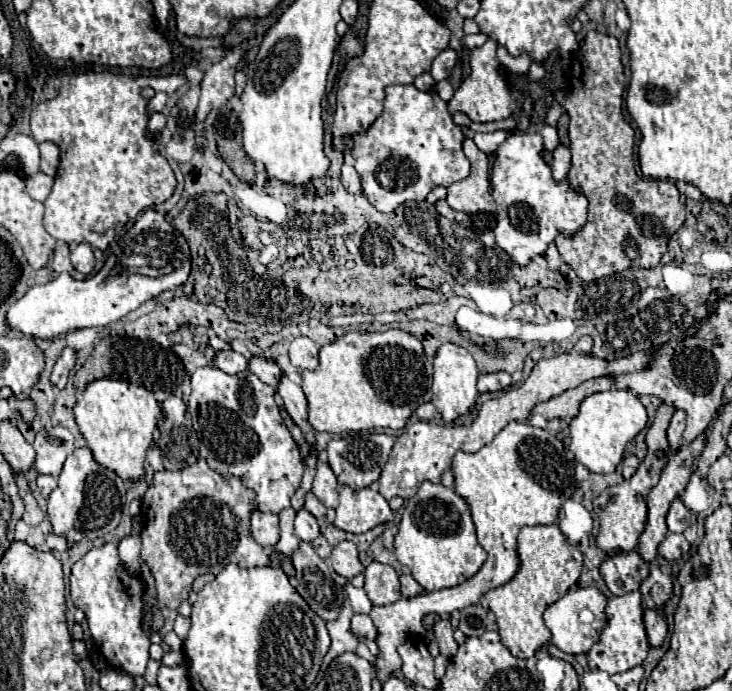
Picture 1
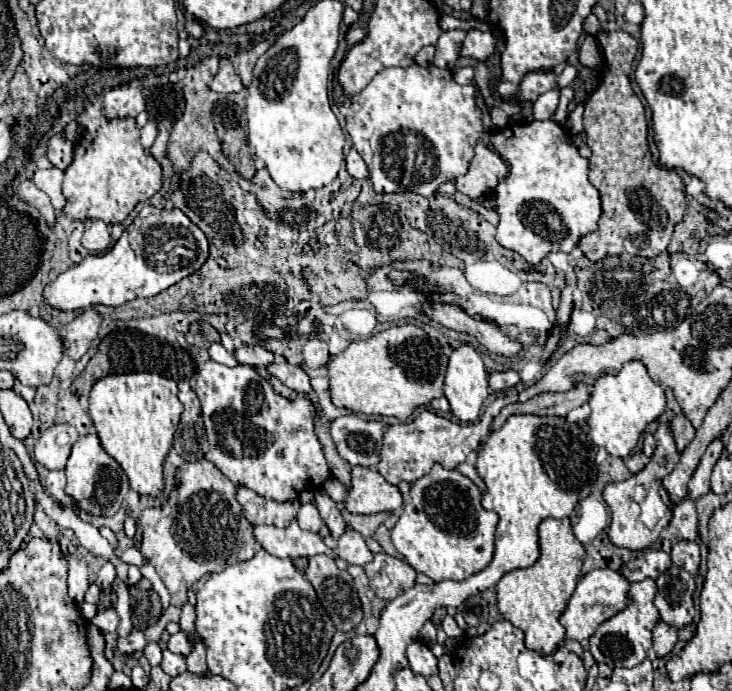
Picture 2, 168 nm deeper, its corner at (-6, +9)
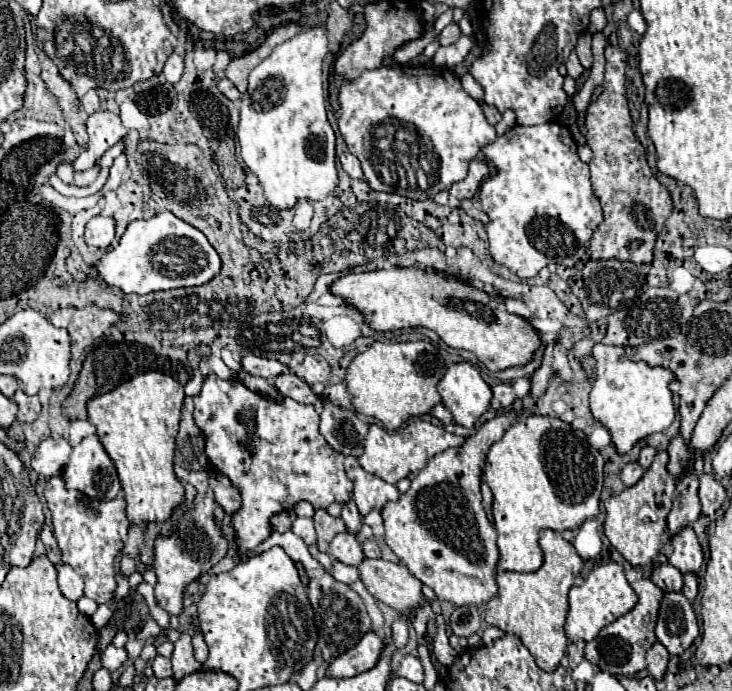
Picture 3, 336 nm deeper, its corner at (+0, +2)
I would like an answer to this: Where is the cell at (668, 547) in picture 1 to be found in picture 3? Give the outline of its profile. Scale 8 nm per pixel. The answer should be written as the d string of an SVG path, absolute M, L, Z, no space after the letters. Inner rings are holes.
M684 572L684 586L682 586L682 594L692 602L698 594L698 576L692 572Z

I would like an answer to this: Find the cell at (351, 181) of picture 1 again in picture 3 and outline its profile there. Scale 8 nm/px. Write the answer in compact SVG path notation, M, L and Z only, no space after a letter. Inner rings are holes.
M344 152L344 154L340 156L340 164L342 164L342 168L348 172L350 178L362 178L362 168L360 168L360 162L358 162L358 158L356 158L354 154Z

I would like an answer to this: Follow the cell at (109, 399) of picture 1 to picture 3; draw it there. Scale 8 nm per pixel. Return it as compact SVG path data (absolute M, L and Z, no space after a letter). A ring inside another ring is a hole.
M162 372L140 374L88 400L88 420L96 426L96 434L118 470L126 494L126 514L132 524L166 520L174 506L184 500L184 488L172 470L182 400L182 384Z

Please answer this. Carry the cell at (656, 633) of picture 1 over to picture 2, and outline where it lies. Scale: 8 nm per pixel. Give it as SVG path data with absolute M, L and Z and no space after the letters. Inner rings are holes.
M658 621L658 625L652 631L652 649L656 651L656 655L658 657L670 655L676 641L678 641L678 631L674 627L666 625L664 621Z

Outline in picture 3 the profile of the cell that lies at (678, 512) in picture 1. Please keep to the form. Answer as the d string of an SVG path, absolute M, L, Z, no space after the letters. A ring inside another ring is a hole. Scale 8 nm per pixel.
M684 526L676 534L672 534L670 544L674 546L672 556L668 558L668 562L672 566L676 566L680 572L698 572L700 570L704 556L702 556L702 548L698 544L698 538L696 538L692 526Z

